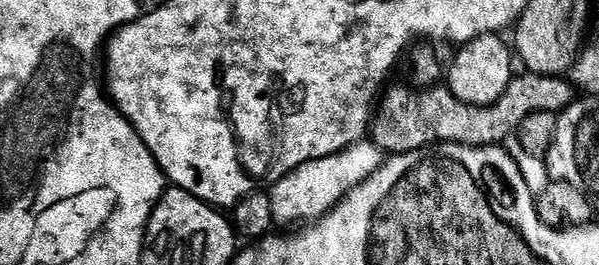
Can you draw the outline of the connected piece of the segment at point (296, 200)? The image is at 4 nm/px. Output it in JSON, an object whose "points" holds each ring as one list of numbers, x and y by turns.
{"points":[[365,139,353,143,346,151,313,159,294,170,288,178,275,184,272,201,275,208,280,210,281,216,283,213,286,217,300,221,299,223,317,221,333,211,351,189,370,179,372,173,378,171,385,160,385,152,373,140]]}

